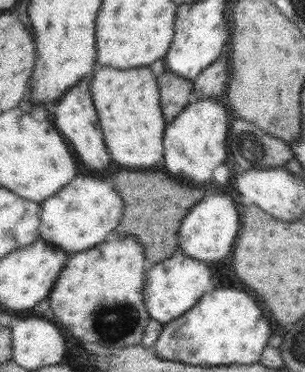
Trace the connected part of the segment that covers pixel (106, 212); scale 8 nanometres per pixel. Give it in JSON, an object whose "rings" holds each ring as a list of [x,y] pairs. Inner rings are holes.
{"rings":[[[91,175],[75,176],[55,195],[39,204],[40,237],[68,255],[91,249],[113,236],[124,212],[124,199],[118,194],[118,190],[111,183],[105,183],[99,177]]]}

